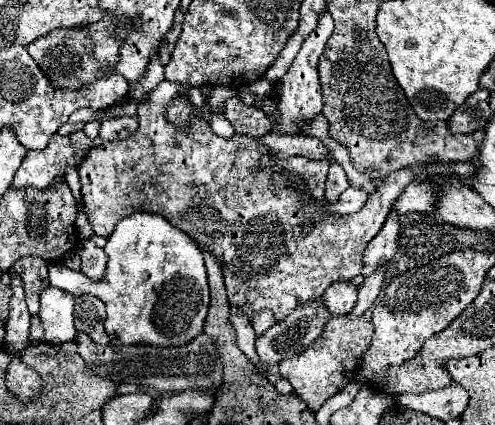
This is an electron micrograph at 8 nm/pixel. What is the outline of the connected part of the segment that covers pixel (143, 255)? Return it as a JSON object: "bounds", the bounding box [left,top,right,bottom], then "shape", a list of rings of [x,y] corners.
{"bounds":[50,212,210,346],"shape":[[[134,212],[116,224],[104,252],[108,254],[108,270],[102,280],[92,281],[82,272],[52,264],[50,284],[70,294],[98,296],[108,312],[104,328],[116,346],[182,346],[202,332],[210,302],[208,276],[202,250],[188,234],[166,222],[164,216]]]}

